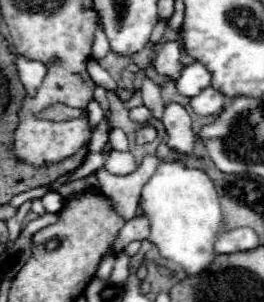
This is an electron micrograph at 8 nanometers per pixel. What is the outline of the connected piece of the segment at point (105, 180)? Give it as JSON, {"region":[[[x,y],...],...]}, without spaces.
{"region":[[[146,156],[136,171],[128,176],[110,174],[106,168],[96,172],[100,180],[100,192],[114,200],[116,212],[128,222],[132,218],[132,200],[140,200],[140,188],[154,174],[160,160],[156,156]]]}

